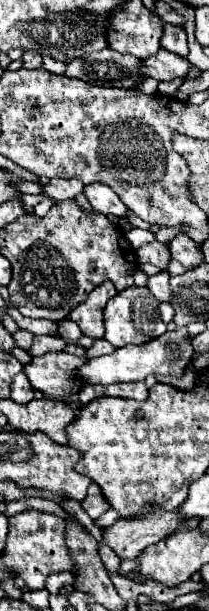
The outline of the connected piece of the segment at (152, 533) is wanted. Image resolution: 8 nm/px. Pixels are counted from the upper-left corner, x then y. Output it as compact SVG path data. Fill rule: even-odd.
M147 506L143 518L117 520L103 530L101 542L109 546L121 560L135 560L143 548L159 542L179 526L179 514Z

